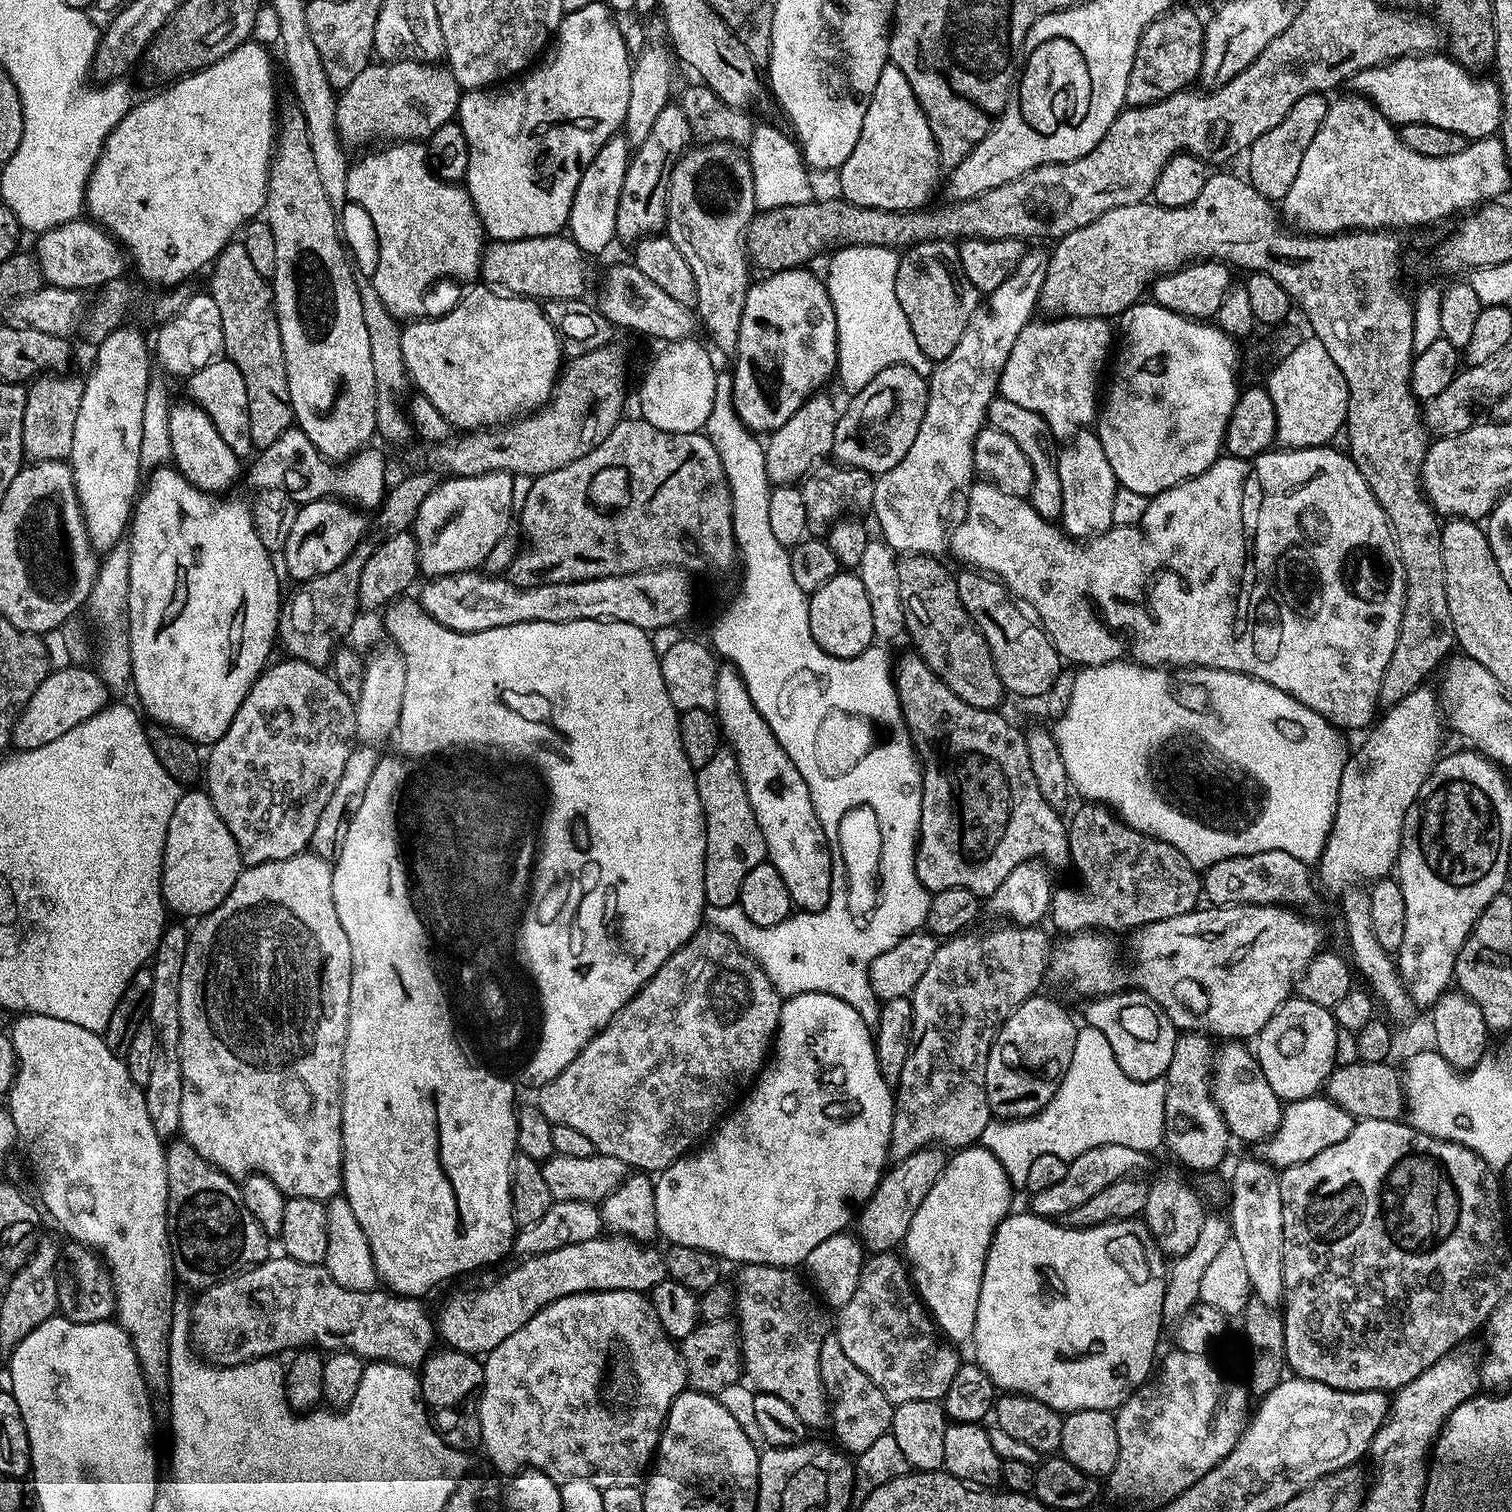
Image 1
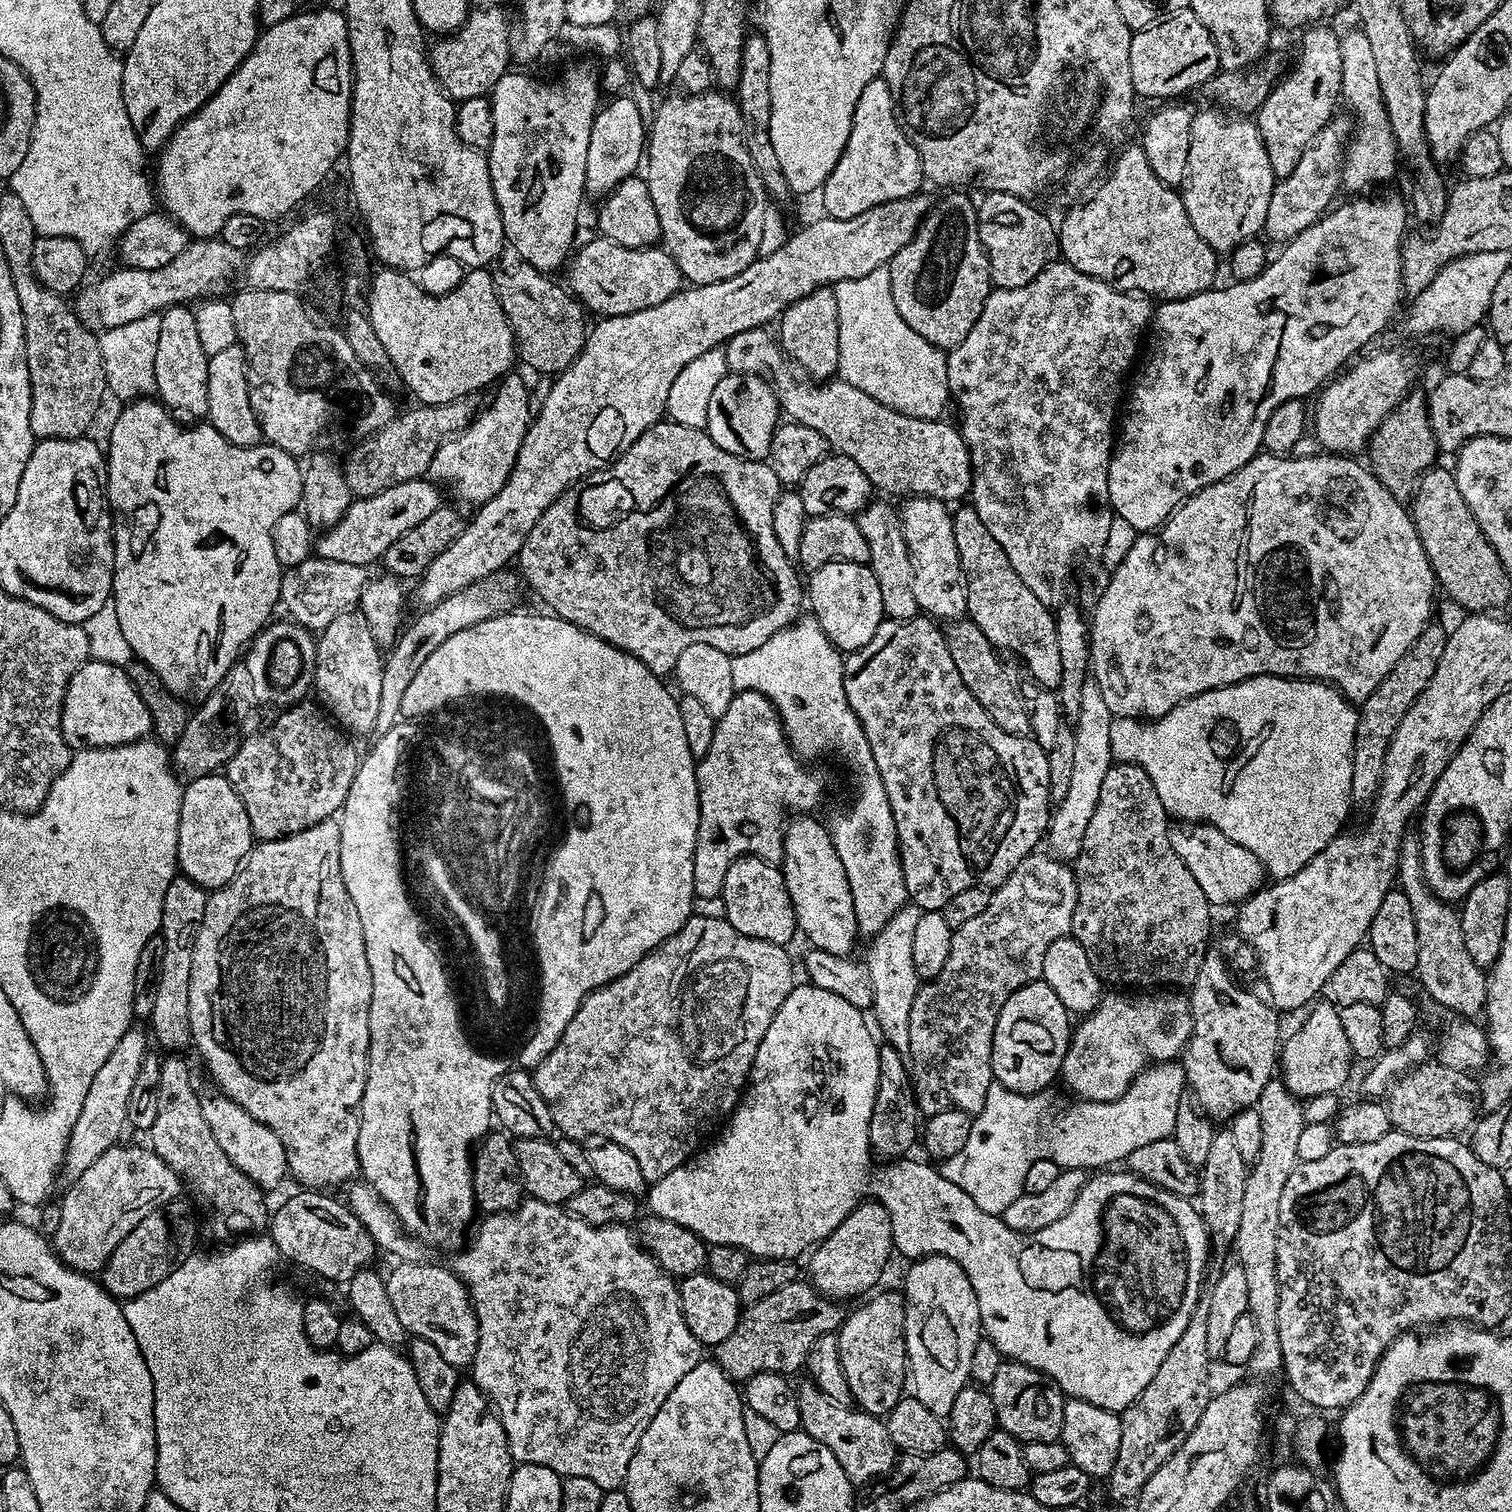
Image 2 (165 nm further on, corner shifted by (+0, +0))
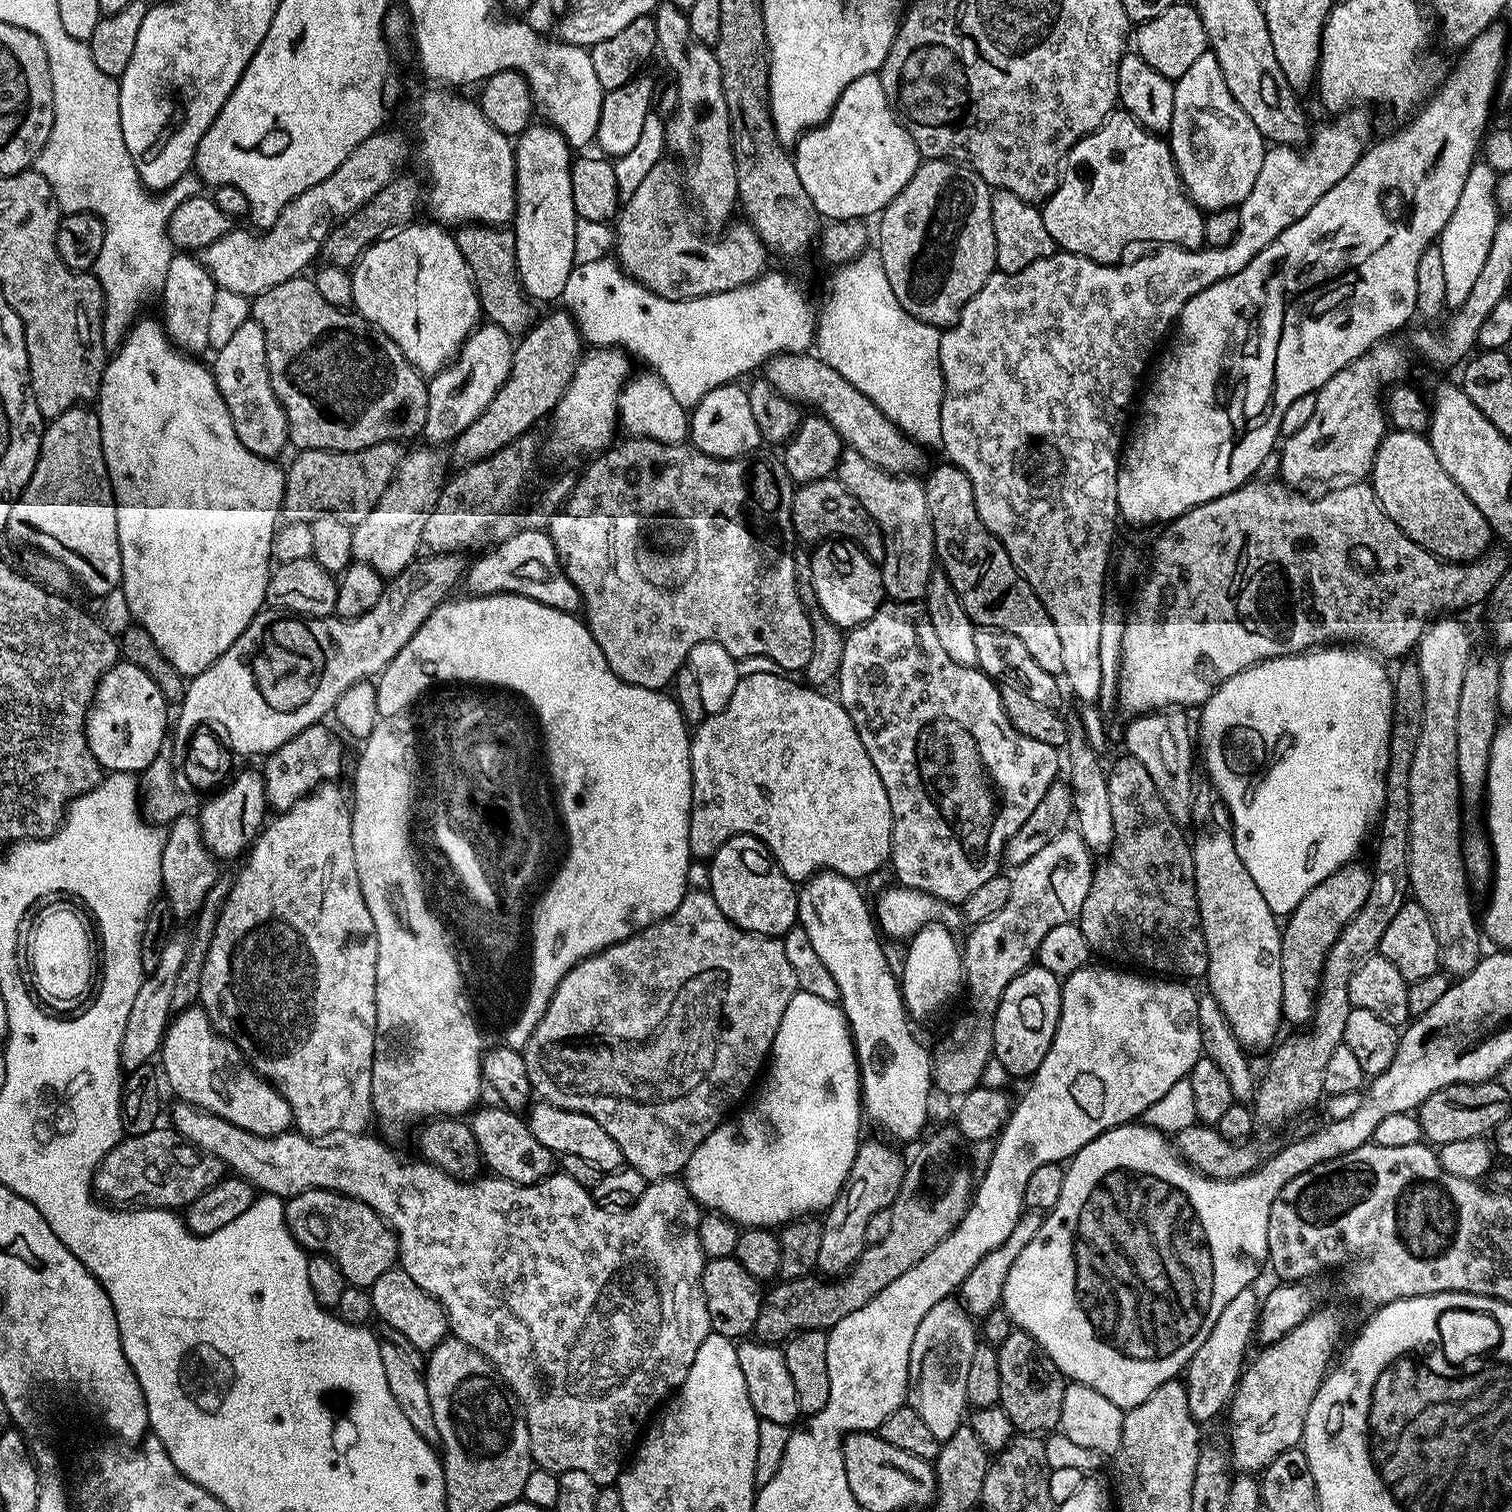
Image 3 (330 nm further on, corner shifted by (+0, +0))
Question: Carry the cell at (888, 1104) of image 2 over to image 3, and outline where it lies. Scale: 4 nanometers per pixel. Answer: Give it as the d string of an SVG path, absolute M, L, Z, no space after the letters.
M865 1139L856 1150L850 1166L850 1174L838 1194L838 1198L822 1216L820 1249L816 1268L825 1277L839 1278L848 1271L865 1250L867 1223L874 1214L889 1209L904 1181L906 1160L888 1144L880 1140Z

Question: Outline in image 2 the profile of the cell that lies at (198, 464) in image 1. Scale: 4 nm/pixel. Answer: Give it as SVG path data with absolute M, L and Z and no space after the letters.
M188 306L163 309L160 316L158 351L154 353L155 395L159 403L177 413L189 412L196 418L208 416L208 361L198 338L198 322L195 311Z

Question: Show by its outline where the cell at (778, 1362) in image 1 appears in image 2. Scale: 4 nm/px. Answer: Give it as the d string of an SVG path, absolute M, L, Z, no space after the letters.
M804 1382L796 1388L796 1401L800 1411L800 1428L810 1438L822 1442L822 1446L838 1458L838 1466L842 1466L850 1483L860 1486L867 1480L879 1481L891 1473L898 1459L898 1449L892 1443L888 1425L881 1417L856 1406L834 1402L811 1382Z

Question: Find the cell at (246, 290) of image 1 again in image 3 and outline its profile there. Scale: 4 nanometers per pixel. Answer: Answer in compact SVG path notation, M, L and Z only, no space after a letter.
M295 278L266 289L250 304L251 319L262 326L266 338L268 373L274 394L286 414L289 445L296 450L353 452L384 440L405 442L411 436L419 437L424 431L428 409L425 377L392 340L385 339L384 349L379 352L363 319L343 307L331 305L319 294L312 278L304 279Z

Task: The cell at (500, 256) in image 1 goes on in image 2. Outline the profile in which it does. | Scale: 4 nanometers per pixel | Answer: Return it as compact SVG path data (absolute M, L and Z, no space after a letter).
M595 239L582 245L580 253L578 248L567 265L567 287L589 313L600 312L596 314L601 317L634 314L658 306L658 302L666 302L666 298L681 291L680 270L667 251L656 252L655 247L627 248L613 240Z

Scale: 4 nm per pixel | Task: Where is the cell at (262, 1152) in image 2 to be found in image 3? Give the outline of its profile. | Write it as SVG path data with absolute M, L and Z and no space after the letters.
M191 1006L171 1017L164 1033L164 1043L160 1045L158 1060L159 1063L164 1063L163 1077L165 1074L169 1086L180 1095L177 1097L185 1104L203 1108L205 1112L214 1114L234 1126L245 1128L255 1136L280 1136L293 1127L292 1111L280 1092L252 1071L234 1044L212 1029L208 1016L199 1006Z

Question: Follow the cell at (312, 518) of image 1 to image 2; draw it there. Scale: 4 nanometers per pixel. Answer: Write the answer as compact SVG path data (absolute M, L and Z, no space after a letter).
M421 478L411 480L405 484L395 484L373 496L353 499L349 504L346 514L338 523L323 533L324 536L315 541L314 552L319 559L333 560L334 562L350 562L371 566L379 561L406 530L418 526L434 510L442 506L437 485L431 479Z

